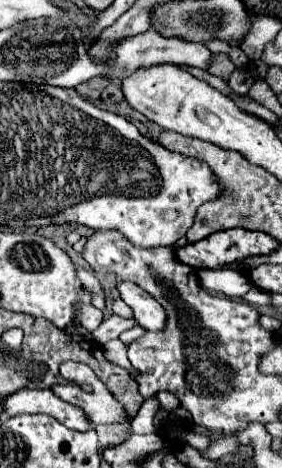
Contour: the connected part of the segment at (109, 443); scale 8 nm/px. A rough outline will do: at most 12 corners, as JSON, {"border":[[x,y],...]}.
{"border":[[127,424],[96,426],[101,448],[115,448],[131,436]]}

